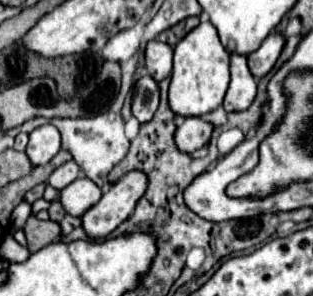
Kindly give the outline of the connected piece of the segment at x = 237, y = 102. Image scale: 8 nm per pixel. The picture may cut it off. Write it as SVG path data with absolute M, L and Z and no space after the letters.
M231 55L231 83L223 101L225 111L243 111L247 109L255 95L257 95L257 83L247 67L247 59L243 55Z

